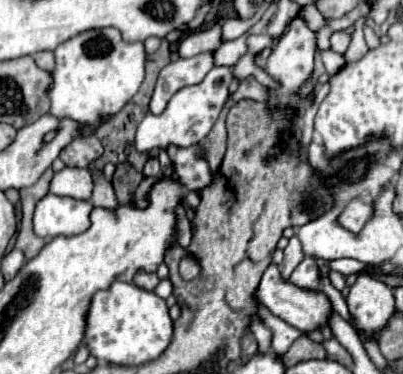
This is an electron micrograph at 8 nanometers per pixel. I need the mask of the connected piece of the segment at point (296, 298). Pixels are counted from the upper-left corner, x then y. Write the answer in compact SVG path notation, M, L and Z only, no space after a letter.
M271 264L259 284L257 290L257 300L267 306L275 316L279 316L281 320L285 320L287 324L291 324L293 328L301 330L301 332L313 332L319 330L321 326L327 326L329 322L329 312L325 312L325 306L331 306L331 302L327 300L327 294L323 290L317 290L317 294L313 294L313 290L301 290L299 286L293 286L289 280L283 280L281 270L277 264Z

